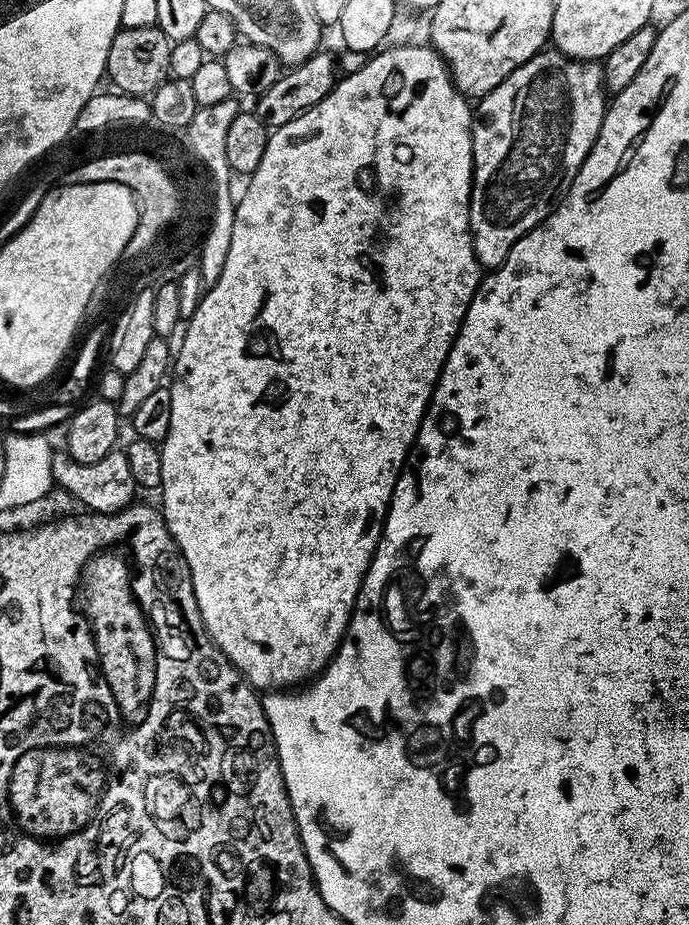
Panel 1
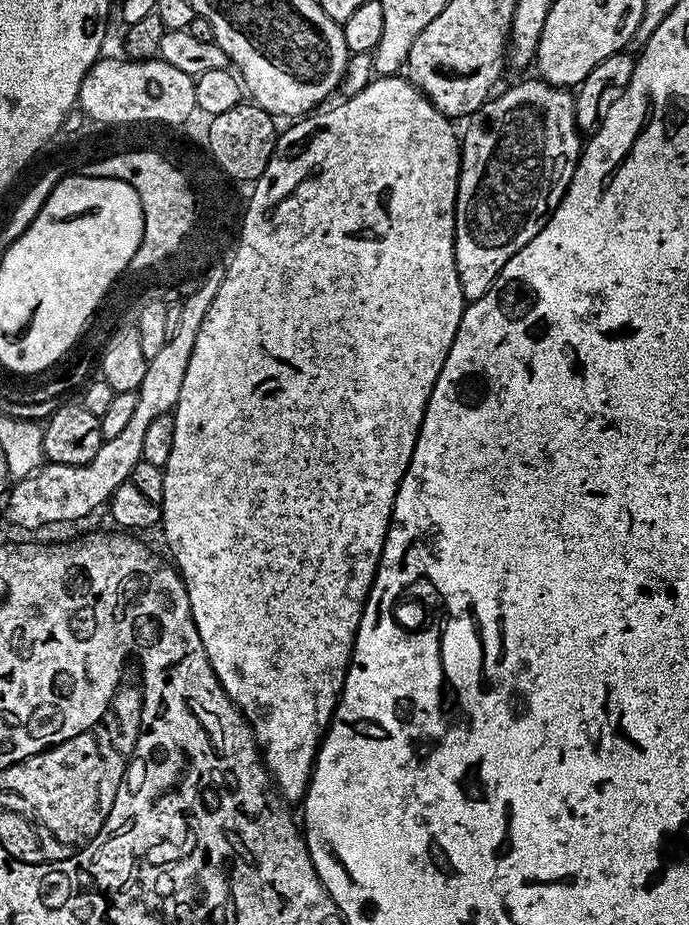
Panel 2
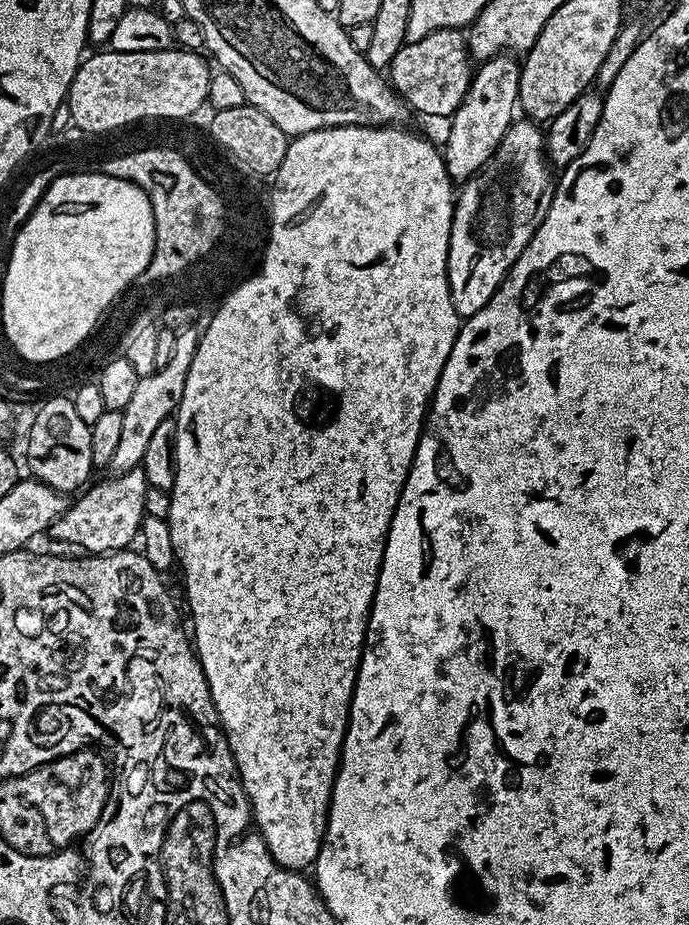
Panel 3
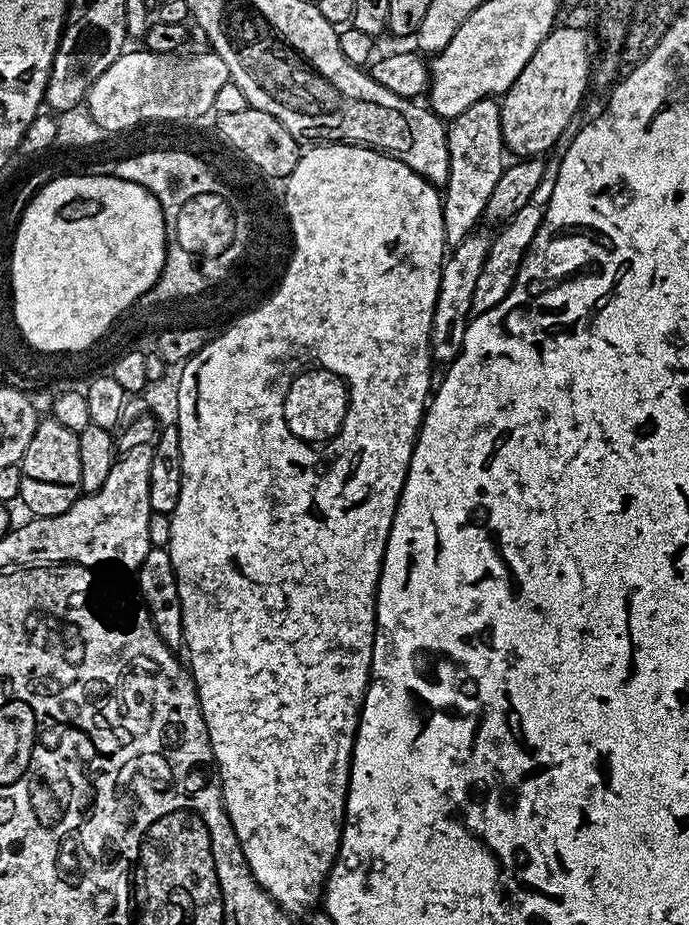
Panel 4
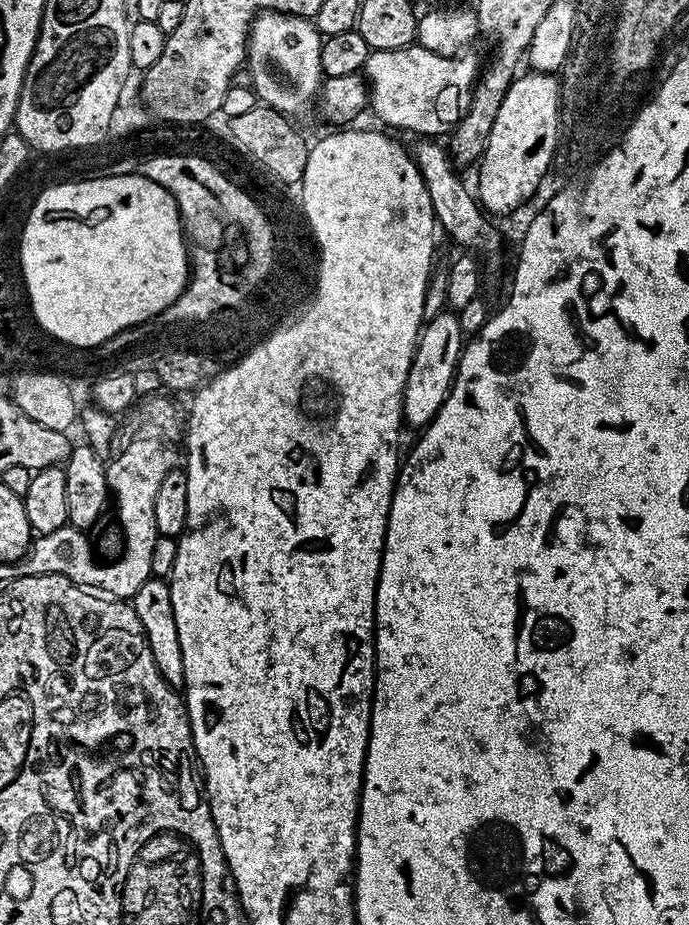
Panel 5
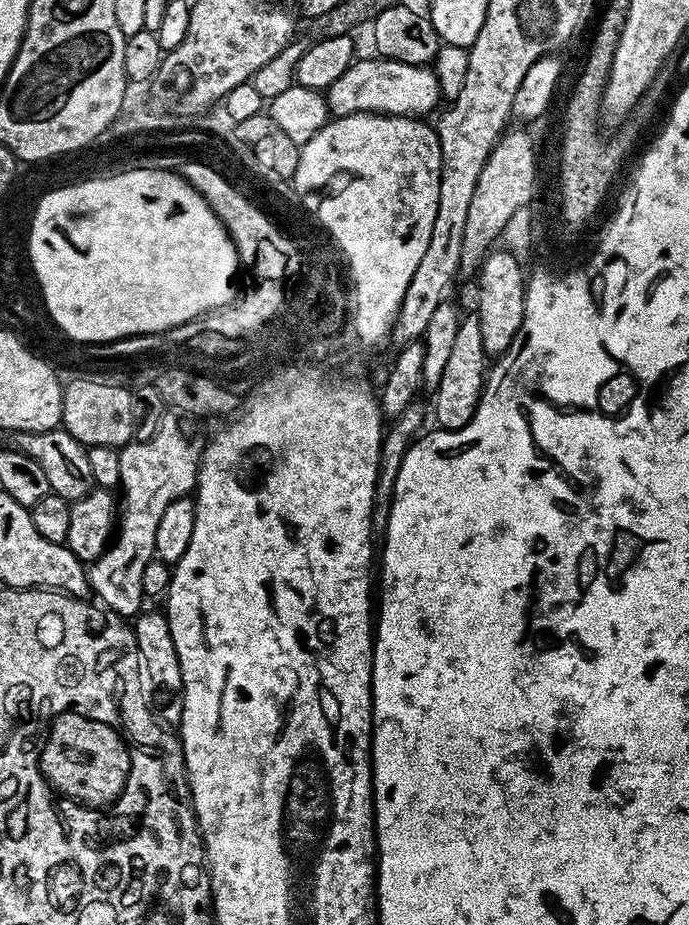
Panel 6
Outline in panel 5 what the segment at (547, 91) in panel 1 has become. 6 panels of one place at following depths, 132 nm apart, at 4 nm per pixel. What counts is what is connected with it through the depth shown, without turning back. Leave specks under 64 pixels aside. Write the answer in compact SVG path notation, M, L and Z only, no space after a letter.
M445 310L431 317L421 327L414 358L410 362L410 374L406 378L402 394L402 414L407 427L423 429L431 424L436 412L442 410L452 384L456 381L456 369L460 367L460 354L464 351L465 343L466 335L455 311Z

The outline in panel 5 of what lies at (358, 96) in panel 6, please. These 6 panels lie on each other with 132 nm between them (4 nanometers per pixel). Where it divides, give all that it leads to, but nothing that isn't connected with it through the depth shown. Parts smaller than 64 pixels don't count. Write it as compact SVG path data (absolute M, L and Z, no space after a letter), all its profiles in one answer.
M416 42L398 50L369 51L362 75L368 85L370 112L392 128L422 132L426 138L447 137L468 113L482 68L468 55L434 54L434 50L426 50Z

